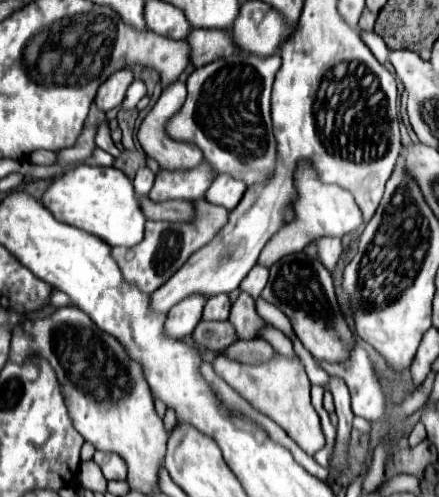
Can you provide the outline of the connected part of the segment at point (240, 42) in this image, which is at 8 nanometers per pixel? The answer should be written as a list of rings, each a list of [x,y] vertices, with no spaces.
[[[246,1],[230,27],[230,37],[242,51],[268,57],[280,49],[290,31],[294,31],[294,25],[286,27],[276,9],[260,1]]]

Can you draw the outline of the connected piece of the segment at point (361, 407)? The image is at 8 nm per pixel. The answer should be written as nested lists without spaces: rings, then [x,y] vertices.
[[[354,347],[350,359],[342,365],[330,365],[320,363],[328,375],[336,375],[346,381],[350,395],[352,395],[352,411],[358,417],[364,417],[366,421],[374,423],[384,415],[384,393],[376,381],[374,369],[370,365],[370,359],[362,347]]]

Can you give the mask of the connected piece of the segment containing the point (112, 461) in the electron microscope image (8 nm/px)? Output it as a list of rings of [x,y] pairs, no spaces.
[[[96,451],[92,461],[102,469],[102,475],[112,481],[112,479],[118,479],[118,481],[124,481],[126,479],[126,467],[124,467],[124,461],[118,457],[118,455],[112,455],[112,453],[102,453],[102,451]]]

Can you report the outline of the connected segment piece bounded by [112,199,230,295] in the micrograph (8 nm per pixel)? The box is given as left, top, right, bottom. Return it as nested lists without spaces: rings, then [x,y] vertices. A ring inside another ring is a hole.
[[[198,199],[194,205],[196,223],[172,223],[172,221],[148,221],[144,229],[144,239],[134,247],[112,247],[112,259],[118,263],[122,277],[128,285],[140,289],[142,293],[152,293],[162,287],[186,261],[192,253],[202,249],[214,235],[228,223],[228,209],[212,205],[204,199]]]

